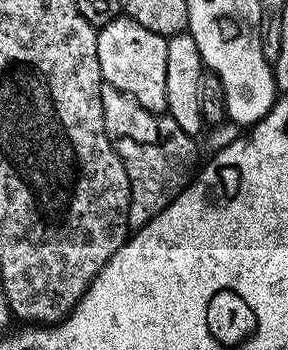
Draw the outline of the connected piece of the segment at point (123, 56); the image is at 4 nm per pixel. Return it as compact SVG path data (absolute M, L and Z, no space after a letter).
M121 17L99 28L96 40L103 82L114 85L114 89L134 97L138 105L142 105L142 109L157 113L167 112L166 49L168 39L158 33L150 33L150 29L138 25L138 21Z

